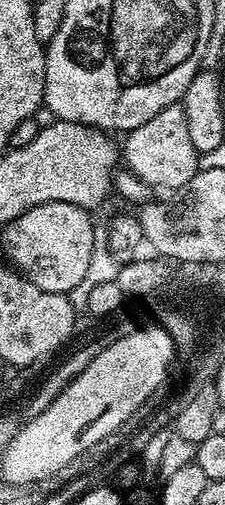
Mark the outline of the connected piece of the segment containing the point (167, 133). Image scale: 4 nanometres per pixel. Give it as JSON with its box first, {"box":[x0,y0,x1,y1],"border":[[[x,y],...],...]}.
{"box":[122,104,198,191],"border":[[[183,104],[167,105],[165,109],[158,111],[158,115],[154,115],[154,119],[142,123],[142,127],[131,130],[125,137],[128,138],[125,139],[124,145],[122,141],[122,161],[130,172],[138,175],[138,179],[142,179],[147,185],[157,190],[177,189],[180,191],[192,182],[192,176],[198,171],[198,164],[196,165],[198,154],[194,143],[190,143],[190,127],[186,127]]]}

